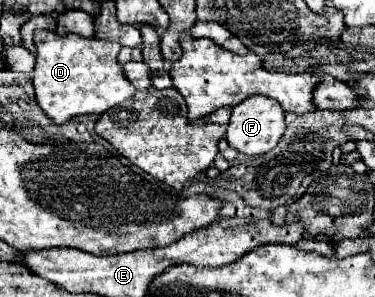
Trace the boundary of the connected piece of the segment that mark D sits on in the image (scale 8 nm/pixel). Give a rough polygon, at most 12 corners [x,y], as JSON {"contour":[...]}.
{"contour":[[37,29],[35,99],[55,123],[133,97],[121,45]]}

